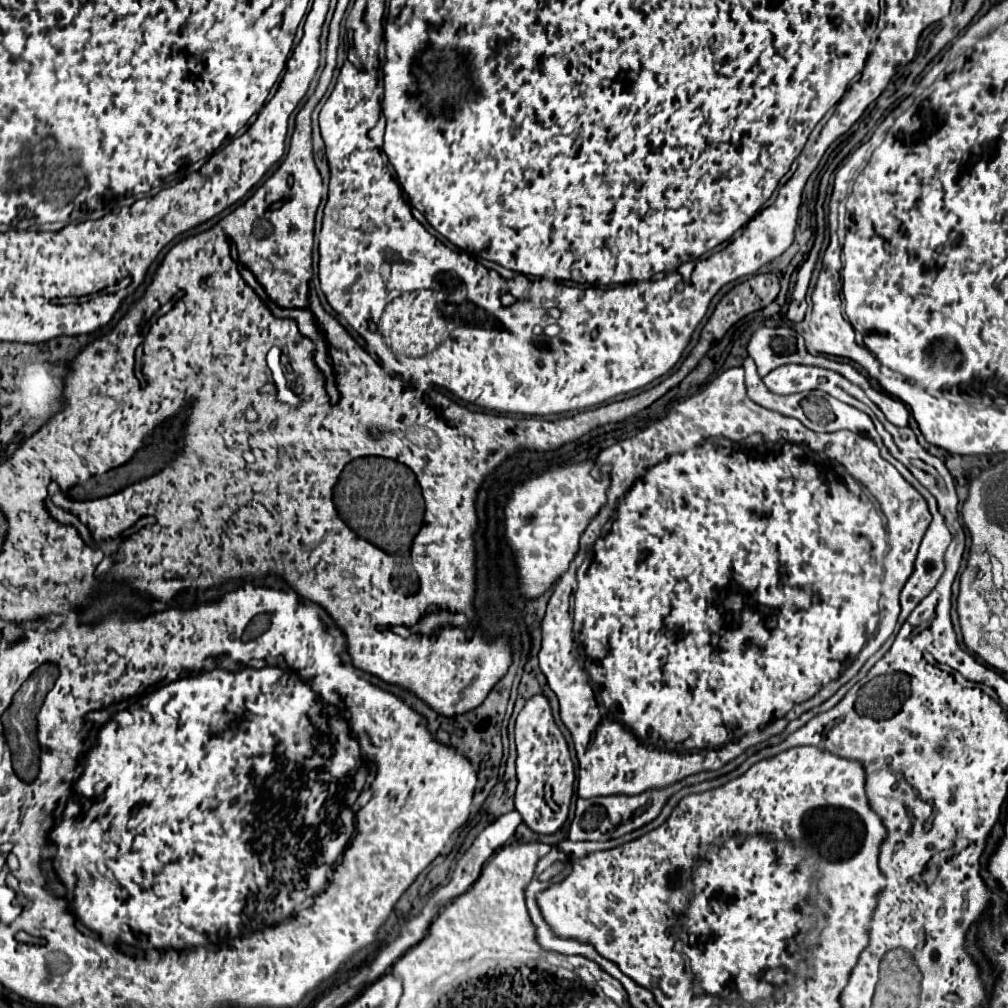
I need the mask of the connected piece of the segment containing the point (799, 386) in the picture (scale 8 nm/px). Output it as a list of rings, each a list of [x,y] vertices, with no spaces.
[[[785,365],[773,369],[769,375],[763,377],[765,387],[777,395],[799,393],[807,389],[817,389],[823,369],[817,367],[801,367],[801,365]]]

